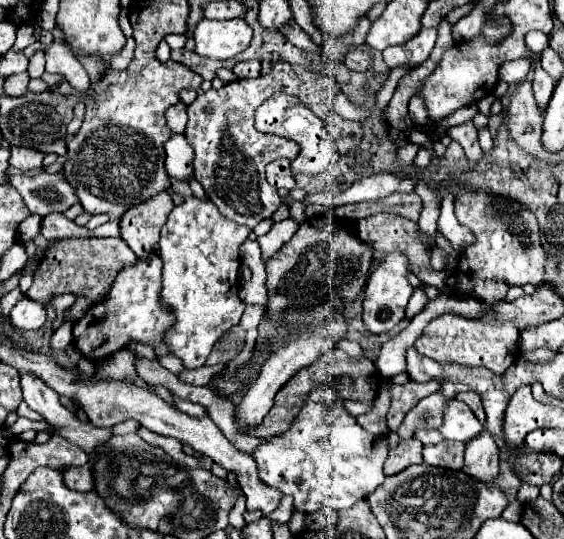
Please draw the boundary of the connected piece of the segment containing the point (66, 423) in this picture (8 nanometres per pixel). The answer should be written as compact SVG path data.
M21 374L21 380L19 380L19 382L21 382L21 390L23 390L23 400L27 402L27 406L29 406L31 410L39 412L39 414L45 418L45 422L49 422L51 426L55 426L55 432L57 432L57 434L61 434L61 436L65 436L69 442L77 444L77 446L79 446L81 450L85 450L89 456L95 454L95 448L97 448L97 446L103 446L103 444L109 442L109 438L111 438L111 430L109 430L109 428L95 427L93 424L87 424L87 422L77 420L75 412L67 410L67 408L59 402L57 392L53 392L41 378L31 376L31 374Z

